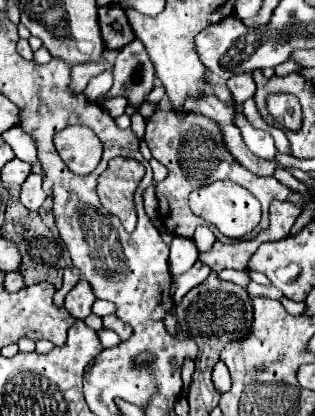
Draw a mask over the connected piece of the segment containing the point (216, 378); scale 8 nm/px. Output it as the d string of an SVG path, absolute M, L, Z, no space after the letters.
M219 361L212 372L212 380L219 393L222 395L231 388L231 377L227 366Z

